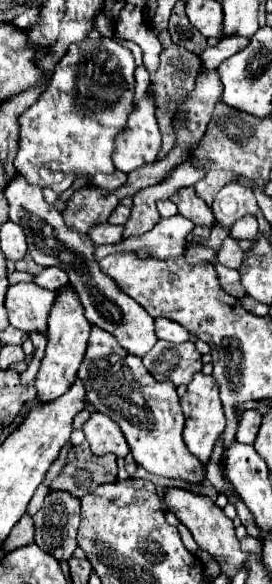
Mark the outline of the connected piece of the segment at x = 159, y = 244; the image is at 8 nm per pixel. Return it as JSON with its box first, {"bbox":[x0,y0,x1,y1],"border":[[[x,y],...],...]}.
{"bbox":[95,215,193,261],"border":[[[183,215],[161,219],[151,231],[143,235],[123,239],[115,245],[97,245],[95,259],[101,261],[109,253],[137,253],[141,249],[149,249],[149,255],[157,259],[177,259],[183,255],[187,235],[193,229],[193,223]]]}

